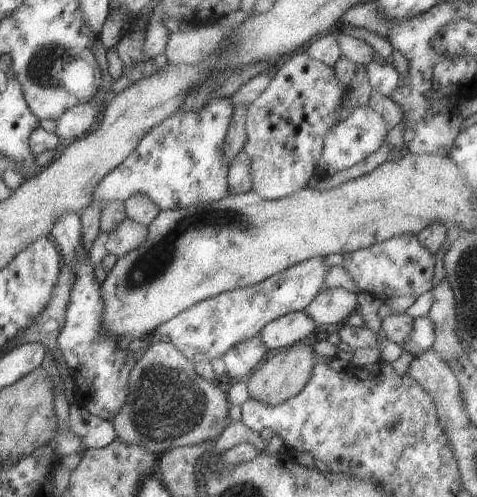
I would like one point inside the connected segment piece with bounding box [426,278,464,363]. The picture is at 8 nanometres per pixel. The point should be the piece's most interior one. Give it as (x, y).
(442, 310)

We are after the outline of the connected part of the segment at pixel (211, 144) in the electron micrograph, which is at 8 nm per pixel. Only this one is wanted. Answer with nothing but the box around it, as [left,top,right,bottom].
[91,98,232,211]

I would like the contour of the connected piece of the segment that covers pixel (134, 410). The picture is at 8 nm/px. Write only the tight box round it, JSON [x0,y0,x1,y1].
[110,343,229,456]

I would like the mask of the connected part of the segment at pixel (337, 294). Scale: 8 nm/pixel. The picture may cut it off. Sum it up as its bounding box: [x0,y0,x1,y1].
[303,287,356,324]

